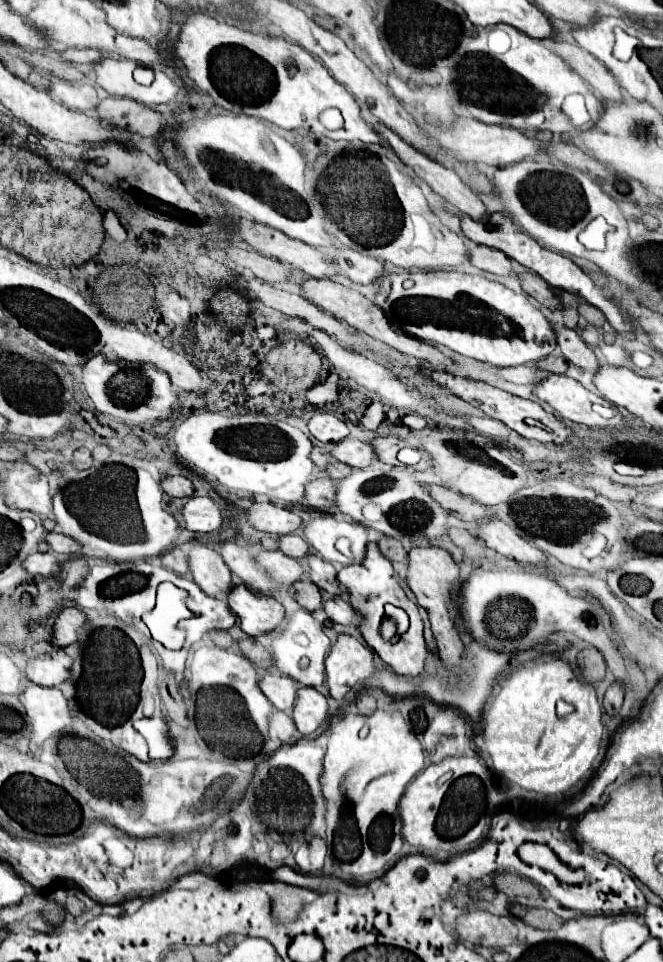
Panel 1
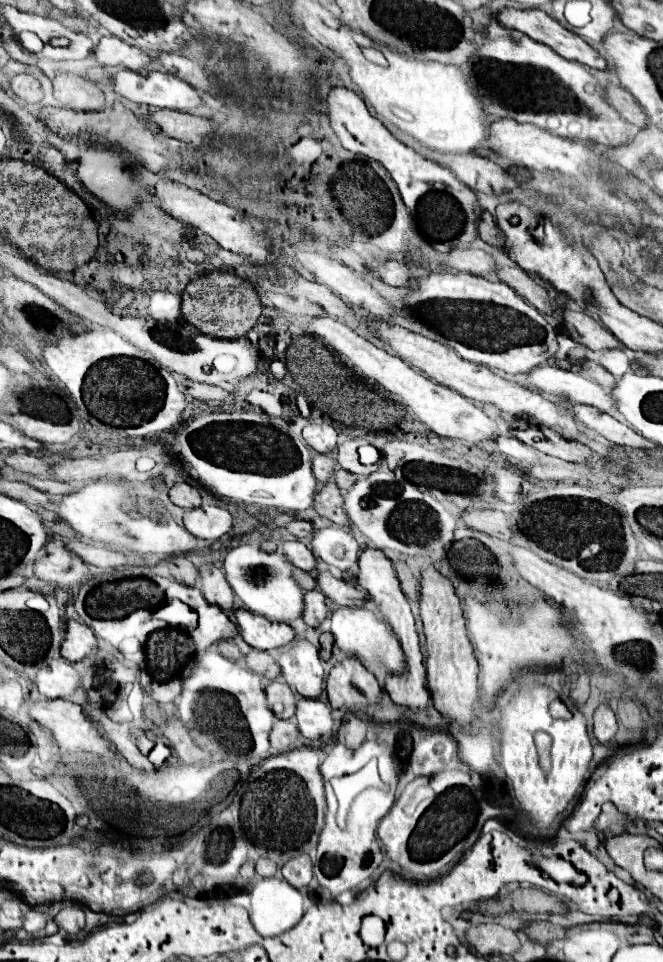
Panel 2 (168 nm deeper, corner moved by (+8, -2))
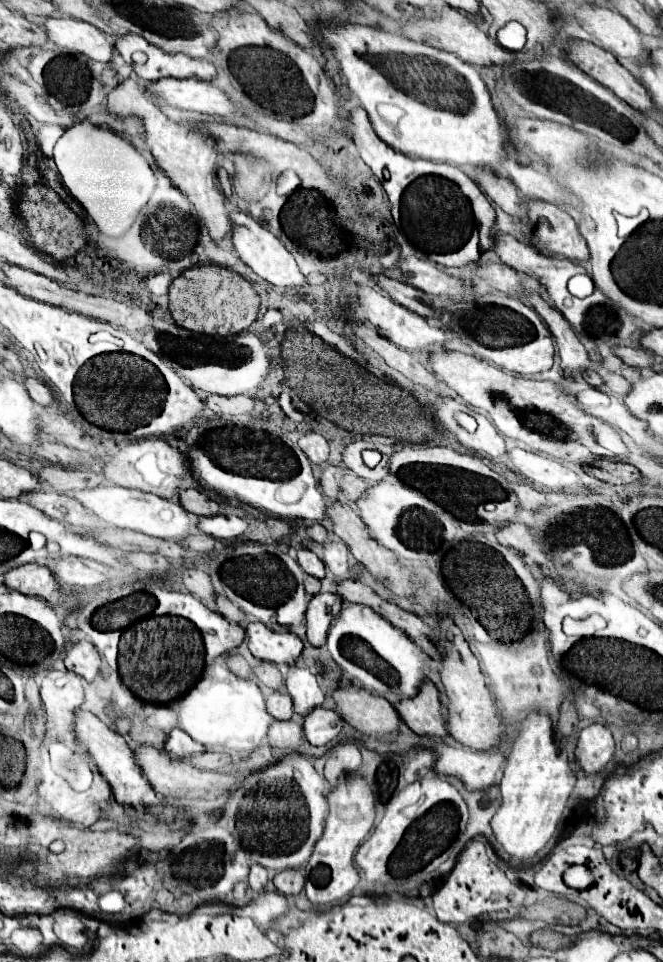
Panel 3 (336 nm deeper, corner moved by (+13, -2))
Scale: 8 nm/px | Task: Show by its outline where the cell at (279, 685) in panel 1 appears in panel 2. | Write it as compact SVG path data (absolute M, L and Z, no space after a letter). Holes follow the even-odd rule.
M270 681L266 687L266 699L268 699L268 707L270 711L278 717L278 719L290 719L294 717L296 711L296 697L290 691L290 687L286 683L280 681Z

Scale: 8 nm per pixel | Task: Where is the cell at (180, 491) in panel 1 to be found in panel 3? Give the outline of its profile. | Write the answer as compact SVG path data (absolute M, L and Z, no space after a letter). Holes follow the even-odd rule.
M187 489L181 493L181 503L183 507L187 507L187 511L201 515L201 517L211 517L211 515L219 515L221 507L217 501L213 501L209 495L205 495L203 491L197 489Z

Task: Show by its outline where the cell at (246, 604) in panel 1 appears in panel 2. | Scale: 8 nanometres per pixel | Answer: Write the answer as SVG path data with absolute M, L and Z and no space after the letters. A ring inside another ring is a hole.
M236 609L234 615L244 641L256 649L264 651L282 647L294 639L294 629L286 623L272 623L262 615L250 613L248 609Z

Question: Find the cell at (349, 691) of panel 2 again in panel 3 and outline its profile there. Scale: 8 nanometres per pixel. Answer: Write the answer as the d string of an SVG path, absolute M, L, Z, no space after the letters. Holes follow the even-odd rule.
M347 685L333 693L339 713L345 715L345 721L353 725L359 733L381 739L389 733L399 731L401 717L383 697L375 697L359 687Z

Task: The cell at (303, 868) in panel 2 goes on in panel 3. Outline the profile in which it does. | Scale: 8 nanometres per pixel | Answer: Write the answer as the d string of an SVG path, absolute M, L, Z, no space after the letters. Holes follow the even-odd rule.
M281 871L273 877L273 885L279 893L287 897L295 897L303 889L303 875L301 871Z

